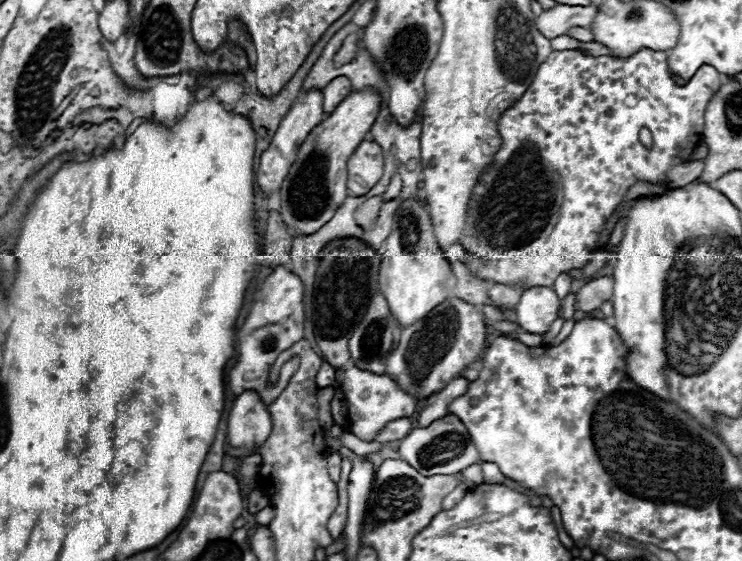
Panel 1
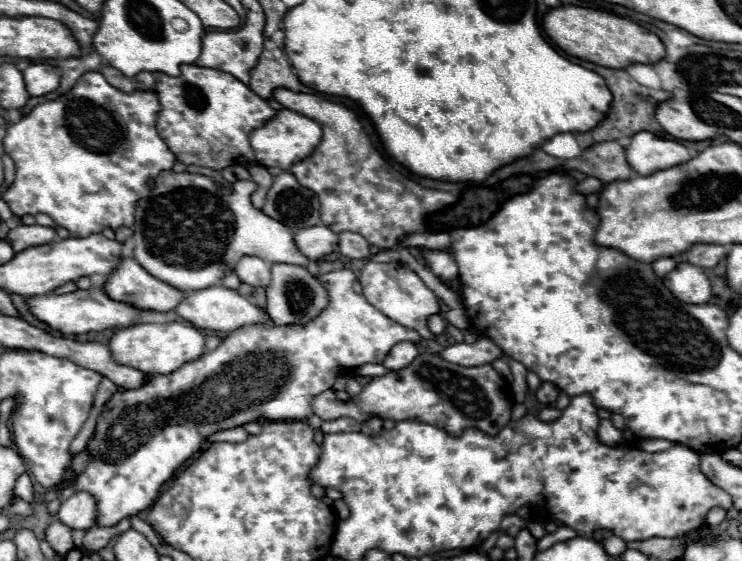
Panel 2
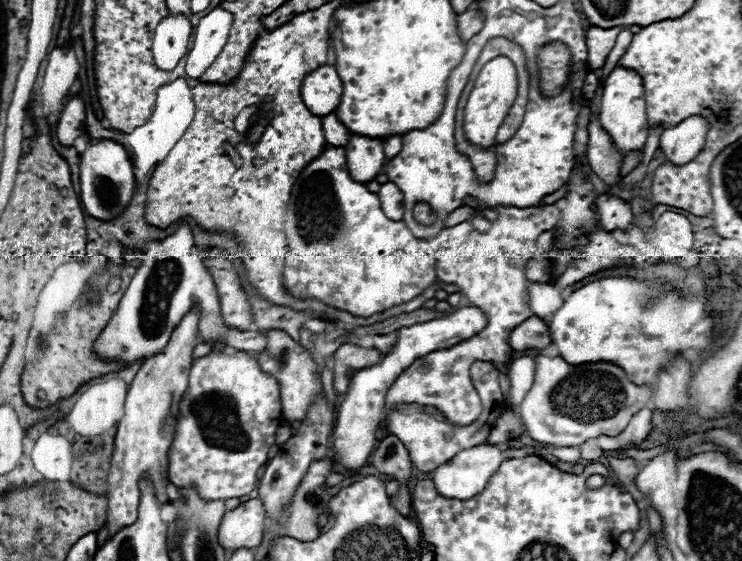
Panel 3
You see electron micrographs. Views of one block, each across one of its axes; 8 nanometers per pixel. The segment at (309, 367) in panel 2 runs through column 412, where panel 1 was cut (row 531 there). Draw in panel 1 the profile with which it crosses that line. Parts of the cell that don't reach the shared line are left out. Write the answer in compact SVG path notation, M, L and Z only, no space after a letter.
M342 458L342 474L338 482L338 508L328 520L328 530L334 538L340 538L344 532L346 520L348 520L348 474L352 470L352 462L348 458Z

